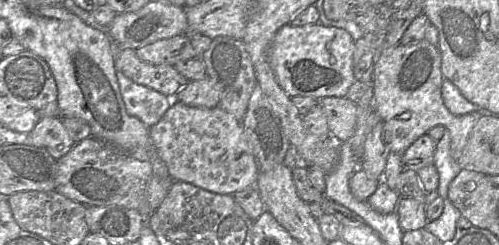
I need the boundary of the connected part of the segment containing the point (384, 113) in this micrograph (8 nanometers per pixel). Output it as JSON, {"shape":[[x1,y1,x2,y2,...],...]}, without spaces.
{"shape":[[426,39,385,50,374,66,374,111,383,121,384,140,392,153,403,155,420,136,435,126,444,126,451,138,451,154,457,161,470,133,482,116,453,115,444,105,441,54]]}

